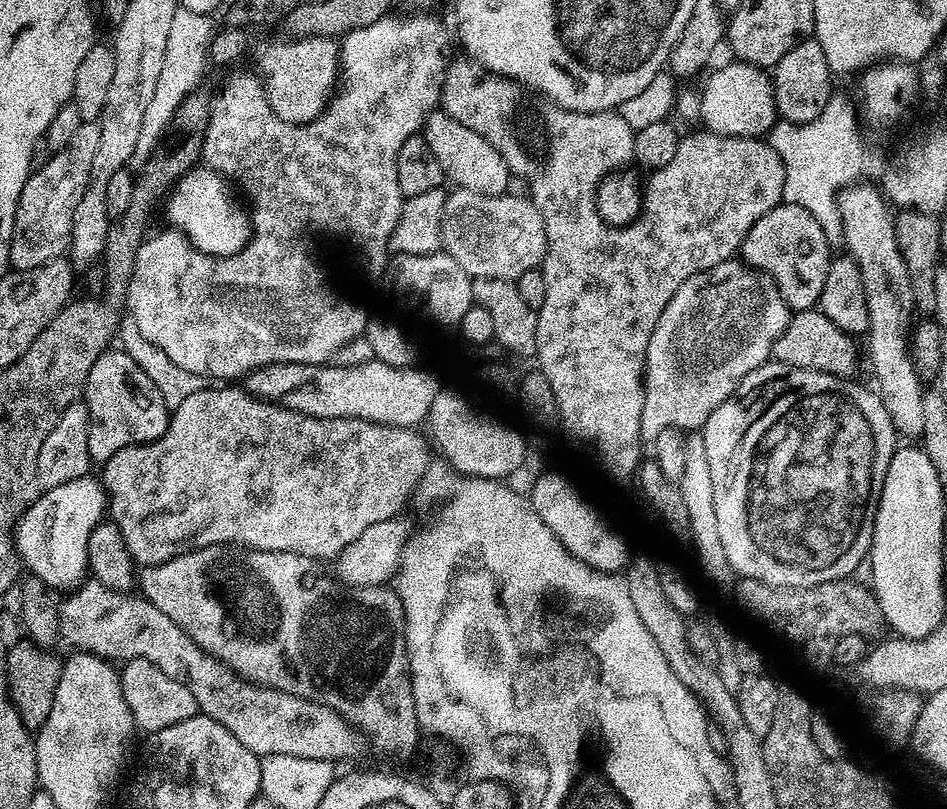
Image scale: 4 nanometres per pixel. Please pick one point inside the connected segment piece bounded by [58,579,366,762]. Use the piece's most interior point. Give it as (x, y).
(98, 621)

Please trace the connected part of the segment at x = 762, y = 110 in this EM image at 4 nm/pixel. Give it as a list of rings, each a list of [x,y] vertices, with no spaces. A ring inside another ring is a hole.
[[[731,62],[724,64],[704,84],[704,92],[699,93],[700,114],[699,119],[704,120],[703,127],[709,132],[717,132],[723,136],[754,136],[767,137],[777,122],[776,103],[772,89],[772,77],[763,68],[755,68],[752,64]]]

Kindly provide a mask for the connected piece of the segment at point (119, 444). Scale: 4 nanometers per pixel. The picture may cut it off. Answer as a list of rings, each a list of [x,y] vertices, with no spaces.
[[[122,350],[104,352],[98,362],[90,366],[82,403],[88,408],[88,445],[93,462],[109,460],[118,450],[131,444],[157,440],[166,430],[170,415],[162,402],[162,394],[158,394],[158,386],[154,386],[154,382],[142,374],[134,358]]]

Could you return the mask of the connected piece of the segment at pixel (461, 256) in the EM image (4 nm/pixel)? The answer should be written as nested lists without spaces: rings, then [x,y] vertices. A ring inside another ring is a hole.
[[[457,187],[451,191],[444,198],[440,242],[443,251],[452,256],[468,276],[514,282],[526,274],[526,270],[543,265],[548,239],[542,214],[533,206],[531,199],[487,196]]]

